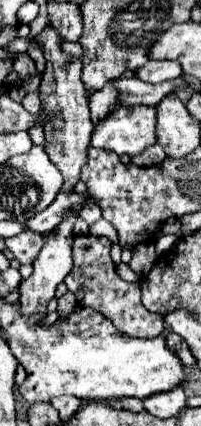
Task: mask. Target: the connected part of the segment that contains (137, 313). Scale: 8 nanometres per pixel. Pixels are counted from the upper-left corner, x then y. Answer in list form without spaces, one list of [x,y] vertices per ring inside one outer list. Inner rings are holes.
[[[75,236],[73,242],[73,262],[75,268],[67,274],[65,284],[67,288],[77,296],[79,306],[89,306],[97,312],[101,312],[105,318],[109,318],[115,328],[127,336],[137,336],[137,338],[155,338],[163,332],[165,322],[161,314],[149,312],[141,304],[141,292],[139,284],[131,284],[119,278],[115,264],[109,256],[111,250],[111,240],[105,236]]]

